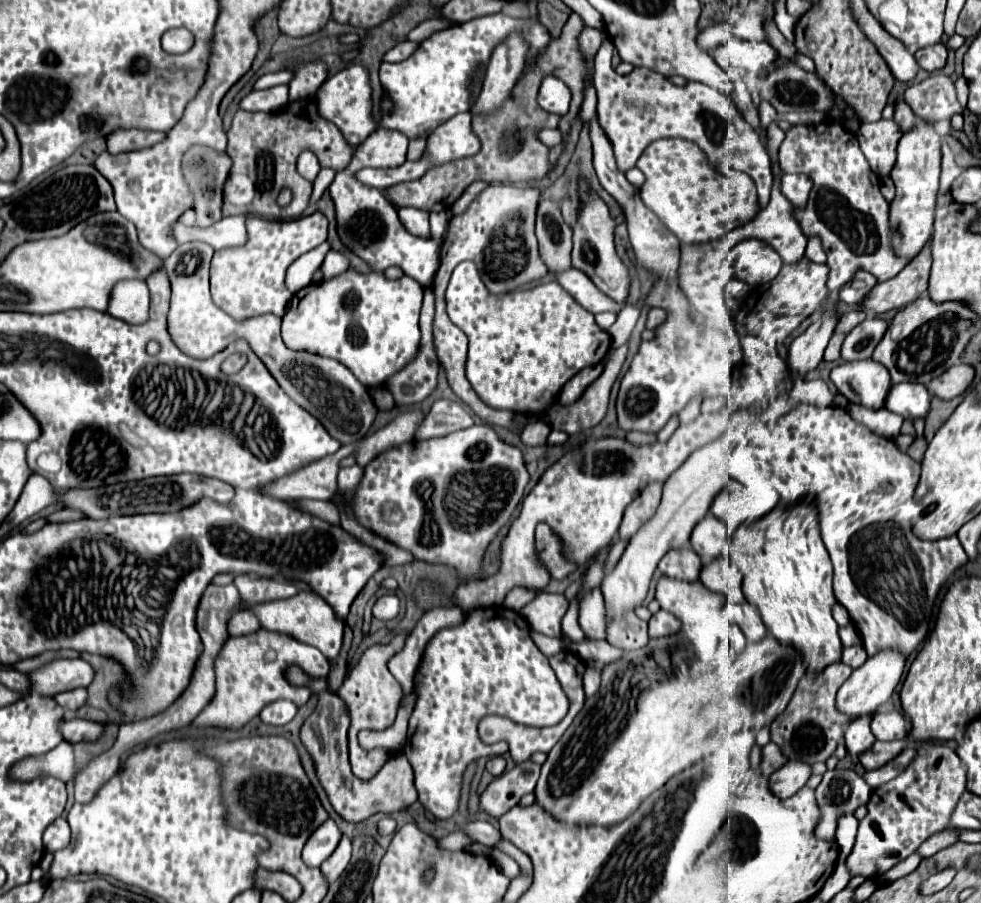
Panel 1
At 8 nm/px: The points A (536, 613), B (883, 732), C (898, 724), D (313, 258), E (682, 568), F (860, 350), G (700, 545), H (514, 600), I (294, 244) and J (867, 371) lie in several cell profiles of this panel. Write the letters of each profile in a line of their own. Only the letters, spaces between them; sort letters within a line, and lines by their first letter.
A
B C
D
E
F
G
H
I
J

